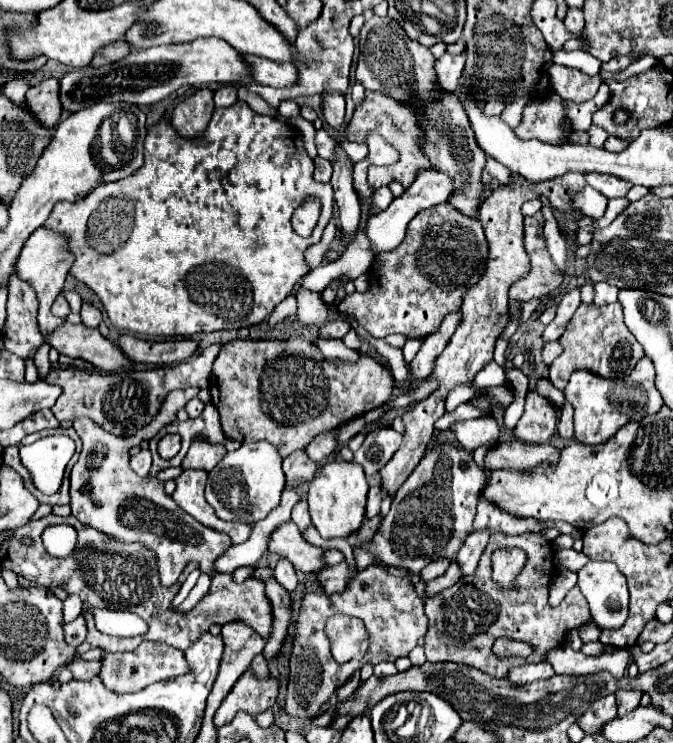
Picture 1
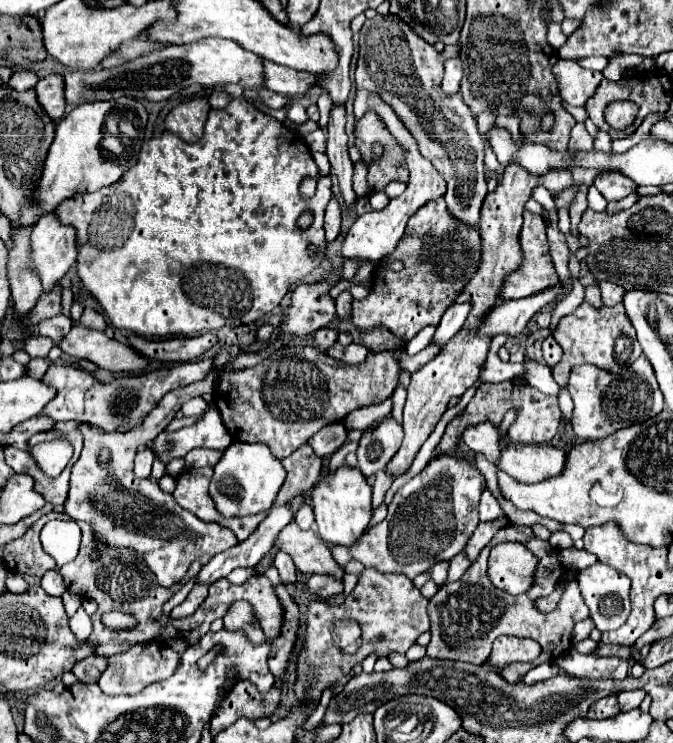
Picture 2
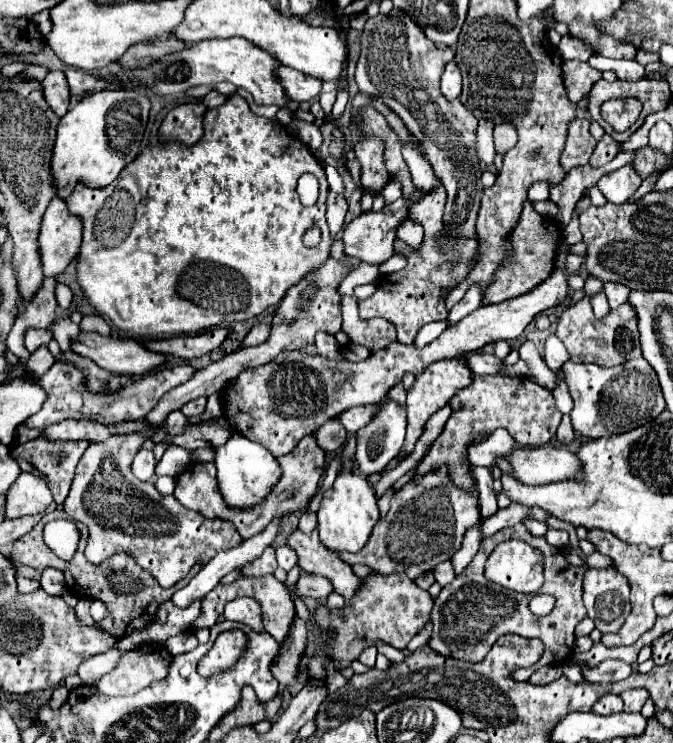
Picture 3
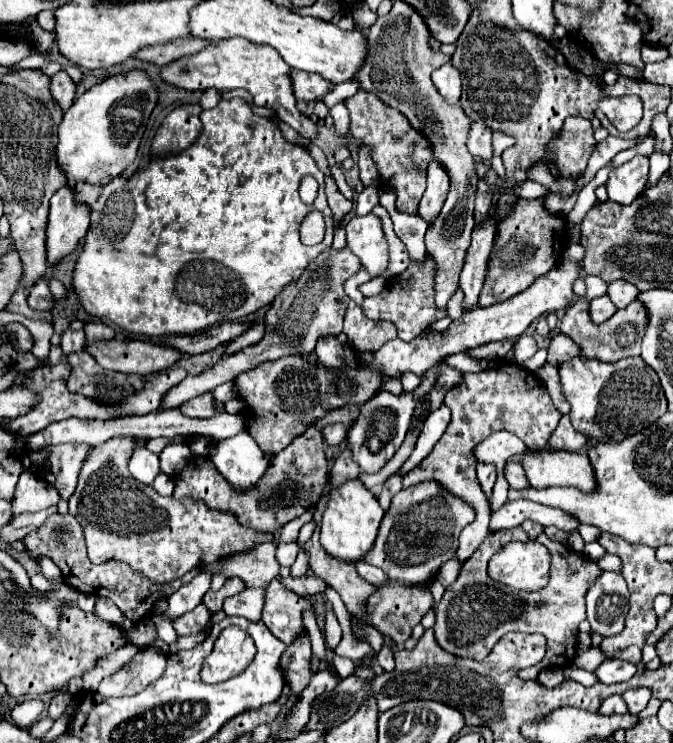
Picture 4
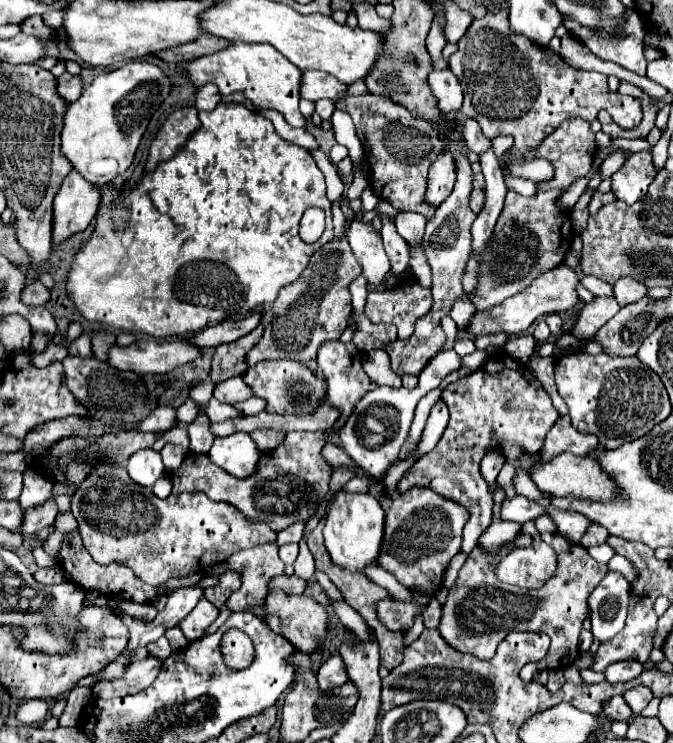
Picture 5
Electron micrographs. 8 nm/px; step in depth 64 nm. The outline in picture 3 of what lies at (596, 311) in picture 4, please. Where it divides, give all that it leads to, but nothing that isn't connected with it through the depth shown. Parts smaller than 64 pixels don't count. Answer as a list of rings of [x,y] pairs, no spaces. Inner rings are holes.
[[[604,292],[602,294],[596,294],[592,298],[592,308],[594,308],[594,316],[596,318],[604,318],[610,312],[610,306],[608,306],[608,300],[606,300]]]

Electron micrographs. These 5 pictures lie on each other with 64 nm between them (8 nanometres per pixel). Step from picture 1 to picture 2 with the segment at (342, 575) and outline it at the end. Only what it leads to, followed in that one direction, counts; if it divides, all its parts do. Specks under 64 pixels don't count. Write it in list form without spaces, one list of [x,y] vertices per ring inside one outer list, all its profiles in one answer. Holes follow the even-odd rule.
[[[326,574],[308,576],[304,580],[304,586],[312,596],[316,596],[320,600],[326,600],[326,598],[330,598],[334,594],[342,594],[342,590],[344,590],[340,580],[336,580],[334,576],[326,576]]]

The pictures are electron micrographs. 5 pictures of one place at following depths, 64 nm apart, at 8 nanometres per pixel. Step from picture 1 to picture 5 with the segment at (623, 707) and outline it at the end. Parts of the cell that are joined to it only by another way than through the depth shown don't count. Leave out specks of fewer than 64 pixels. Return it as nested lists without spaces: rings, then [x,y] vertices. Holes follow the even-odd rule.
[[[636,686],[636,688],[630,688],[626,694],[624,694],[624,700],[628,702],[628,706],[632,708],[634,714],[640,714],[648,702],[652,700],[652,690],[646,688],[646,686]]]

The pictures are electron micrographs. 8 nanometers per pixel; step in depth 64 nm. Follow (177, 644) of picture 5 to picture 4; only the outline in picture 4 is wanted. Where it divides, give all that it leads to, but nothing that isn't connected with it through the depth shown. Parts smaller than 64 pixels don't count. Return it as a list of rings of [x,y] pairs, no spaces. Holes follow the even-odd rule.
[[[160,615],[160,619],[153,618],[153,621],[157,628],[158,637],[164,640],[168,645],[173,644],[177,641],[178,635],[174,630],[171,622]],[[162,624],[162,625],[161,625]]]

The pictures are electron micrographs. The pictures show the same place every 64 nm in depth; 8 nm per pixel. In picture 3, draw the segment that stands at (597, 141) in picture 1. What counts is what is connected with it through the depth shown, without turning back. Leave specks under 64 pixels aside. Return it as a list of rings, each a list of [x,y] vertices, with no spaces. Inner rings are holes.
[[[604,134],[604,138],[596,144],[596,148],[594,148],[592,156],[590,156],[590,166],[600,168],[606,162],[610,162],[618,152],[620,152],[620,142],[616,142],[612,136]]]

